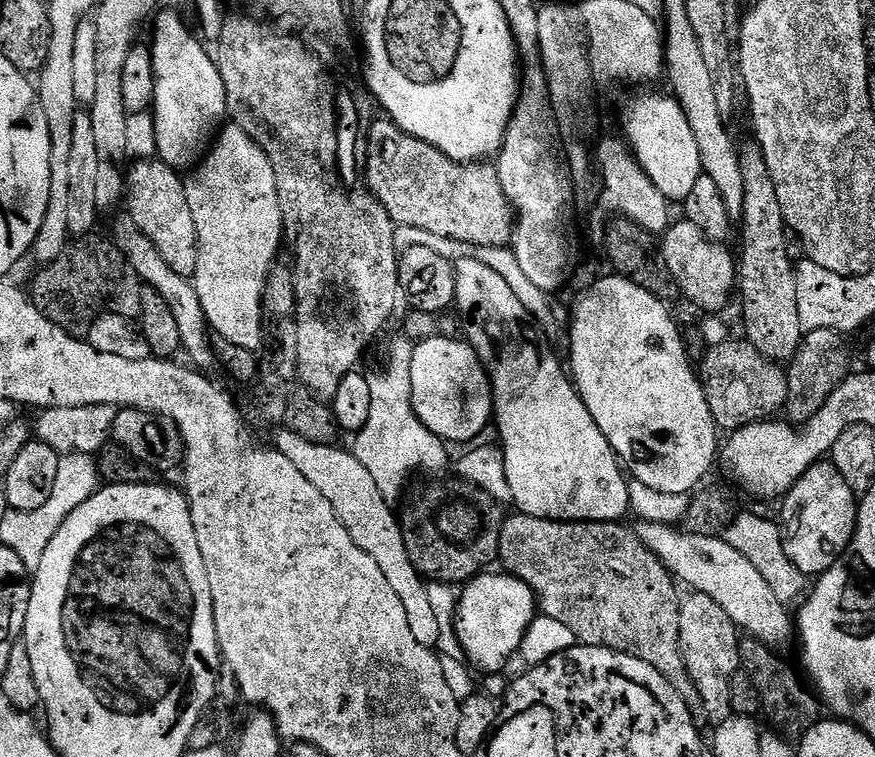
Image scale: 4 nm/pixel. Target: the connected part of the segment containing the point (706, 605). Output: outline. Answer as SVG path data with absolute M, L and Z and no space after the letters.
M692 592L680 601L680 647L684 650L686 670L696 688L700 708L712 726L726 722L732 717L730 682L734 674L741 671L740 642L742 636L736 623L706 594Z

